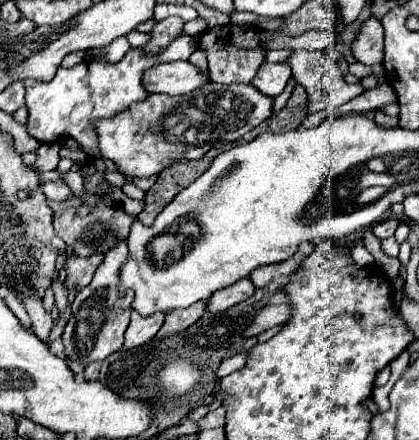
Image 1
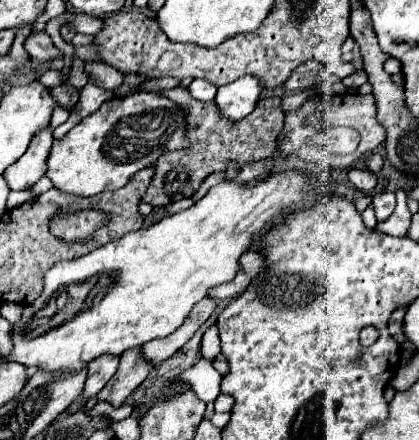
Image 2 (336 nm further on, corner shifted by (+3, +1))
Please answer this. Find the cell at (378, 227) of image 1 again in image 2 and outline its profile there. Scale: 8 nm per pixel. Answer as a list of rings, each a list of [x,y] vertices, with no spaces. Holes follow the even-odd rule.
[[[380,192],[372,198],[372,204],[374,204],[374,210],[376,210],[376,218],[378,222],[386,220],[392,212],[394,212],[394,206],[396,206],[396,198],[392,192]]]

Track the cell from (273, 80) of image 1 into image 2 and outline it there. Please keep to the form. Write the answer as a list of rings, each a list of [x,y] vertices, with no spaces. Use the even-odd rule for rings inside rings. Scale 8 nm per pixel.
[[[242,76],[230,84],[224,84],[218,88],[216,94],[216,106],[220,114],[230,120],[238,122],[248,116],[250,110],[254,110],[262,88],[258,86],[258,78],[254,76]]]

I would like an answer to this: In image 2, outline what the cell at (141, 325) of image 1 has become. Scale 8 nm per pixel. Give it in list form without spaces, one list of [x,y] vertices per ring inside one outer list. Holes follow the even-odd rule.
[[[100,356],[98,360],[88,364],[88,378],[84,382],[82,396],[78,396],[78,400],[68,408],[70,414],[82,410],[86,406],[86,402],[90,398],[94,398],[106,386],[106,382],[114,376],[114,372],[118,368],[118,360],[120,360],[118,356]]]

